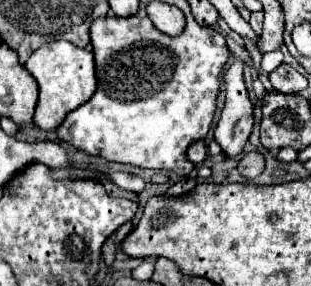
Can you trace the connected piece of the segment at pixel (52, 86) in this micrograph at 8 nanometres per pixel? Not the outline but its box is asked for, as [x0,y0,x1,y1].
[26,41,96,131]

